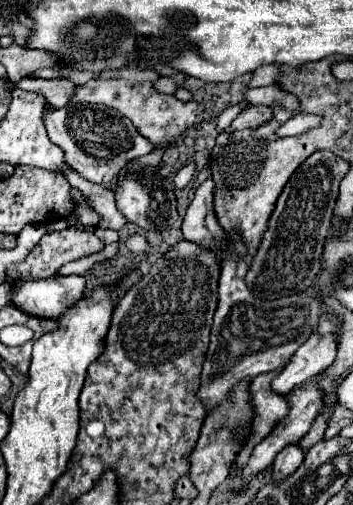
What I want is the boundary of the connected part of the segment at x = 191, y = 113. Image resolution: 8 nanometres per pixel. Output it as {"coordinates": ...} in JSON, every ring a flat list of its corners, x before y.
{"coordinates":[[91,79,89,83,77,87,71,101,75,101,75,103,103,103,111,109,117,109,128,117,137,127,137,131,141,131,143,137,147,137,153,145,159,145,161,141,173,143,177,137,181,137,185,133,187,127,191,127,197,121,197,117,203,111,201,103,195,103,195,101,181,103,173,95,157,93,149,81,131,83,131,81,123,81,123,79,111,79,111,81]]}

